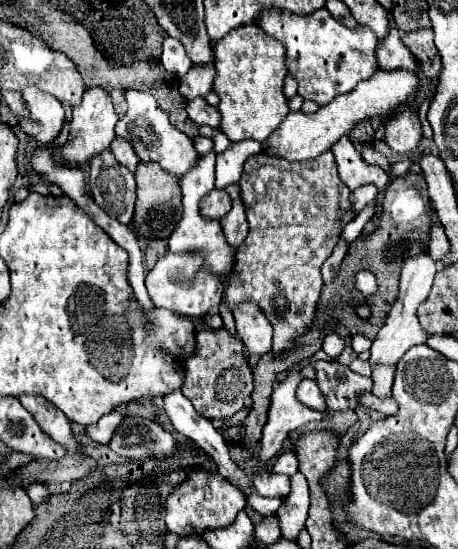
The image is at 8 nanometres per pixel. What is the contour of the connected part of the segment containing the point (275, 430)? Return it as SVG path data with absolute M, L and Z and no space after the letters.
M293 365L287 373L287 377L283 381L279 381L273 389L273 395L271 395L271 407L269 407L269 419L267 419L267 425L263 427L263 437L261 437L261 451L259 451L259 463L267 465L269 461L273 461L281 447L283 447L283 441L289 437L289 433L293 429L299 429L303 427L305 423L309 421L323 421L327 415L321 413L321 411L313 411L309 407L305 407L303 403L299 403L297 399L297 385L303 381L303 373L301 373L301 367Z

